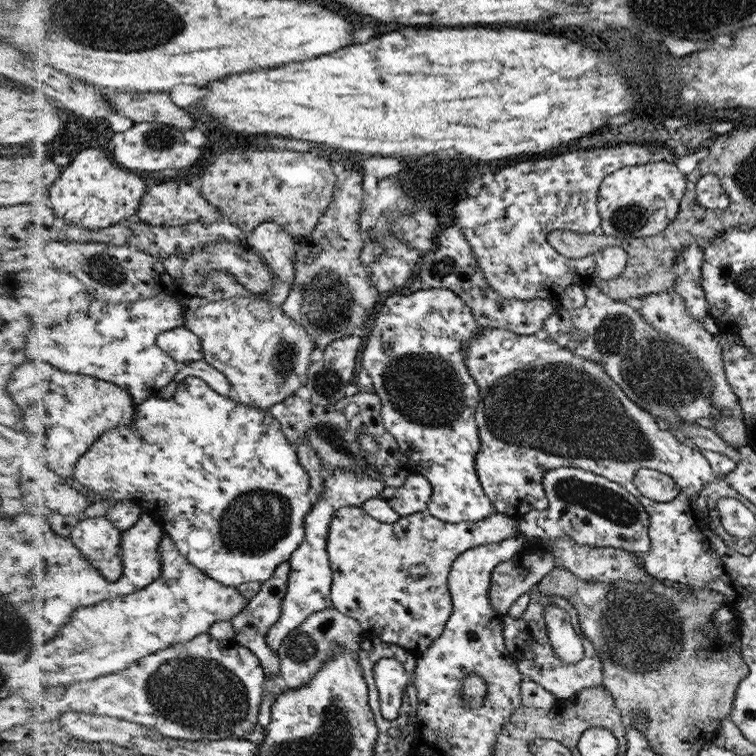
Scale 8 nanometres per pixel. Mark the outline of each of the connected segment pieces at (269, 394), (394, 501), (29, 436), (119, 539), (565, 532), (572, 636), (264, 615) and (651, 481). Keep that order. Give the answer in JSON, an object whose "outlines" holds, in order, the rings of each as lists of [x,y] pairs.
{"outlines":[[[[235,296],[212,302],[198,310],[187,312],[185,326],[202,339],[206,362],[230,377],[235,386],[236,402],[270,411],[276,404],[282,404],[286,398],[294,396],[294,391],[306,384],[308,361],[312,350],[315,349],[313,338],[308,331],[286,315],[281,306],[276,306],[265,298]]],[[[416,471],[406,477],[401,487],[385,486],[380,494],[380,497],[401,516],[426,512],[432,496],[432,483]]],[[[26,360],[20,366],[16,366],[6,390],[23,413],[22,424],[25,430],[21,442],[34,455],[36,474],[46,480],[62,481],[64,478],[75,477],[78,462],[86,456],[90,447],[93,447],[108,430],[118,429],[118,426],[134,426],[138,414],[138,405],[134,403],[132,393],[115,382],[63,371],[44,361]]],[[[97,516],[80,522],[71,539],[81,548],[85,558],[88,557],[106,578],[116,582],[124,576],[123,531],[107,516]]],[[[561,467],[545,474],[544,489],[549,505],[544,510],[526,513],[519,520],[519,530],[526,535],[528,542],[570,537],[584,546],[614,547],[641,555],[652,548],[649,513],[621,483],[586,470]]],[[[556,605],[544,607],[543,617],[553,653],[564,662],[576,664],[582,660],[582,641],[570,623],[568,611]]],[[[283,562],[277,573],[265,582],[261,591],[248,603],[248,606],[233,620],[236,633],[243,628],[256,627],[263,635],[270,632],[282,618],[282,599],[286,594],[290,567]]],[[[640,469],[633,478],[633,483],[641,491],[642,496],[654,502],[670,503],[678,496],[676,482],[660,471]]]]}

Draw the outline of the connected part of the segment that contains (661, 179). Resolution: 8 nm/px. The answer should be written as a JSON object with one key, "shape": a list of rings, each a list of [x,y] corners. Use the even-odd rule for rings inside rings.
{"shape":[[[657,161],[647,162],[636,166],[625,166],[615,170],[606,177],[602,183],[602,202],[597,202],[598,210],[602,210],[601,227],[606,236],[627,239],[632,237],[653,237],[668,228],[681,214],[681,202],[685,197],[685,190],[688,188],[689,174],[677,166],[676,162]]]}

